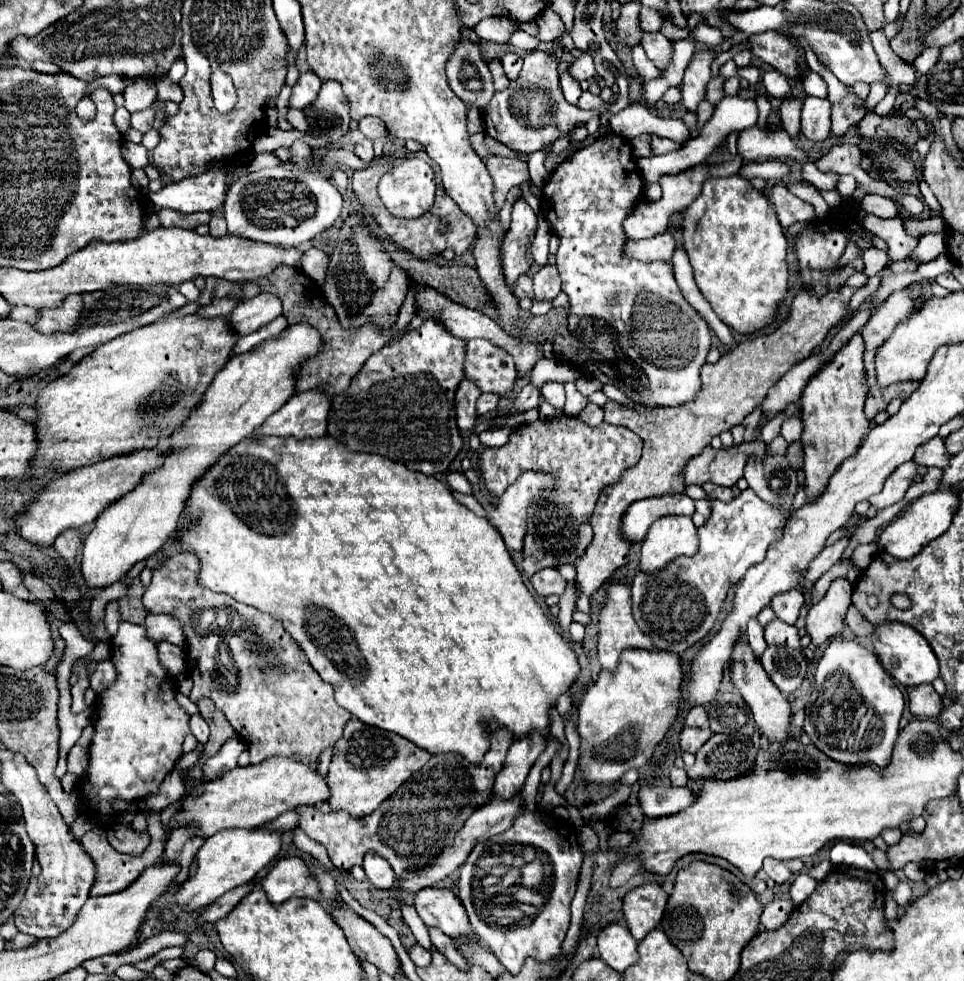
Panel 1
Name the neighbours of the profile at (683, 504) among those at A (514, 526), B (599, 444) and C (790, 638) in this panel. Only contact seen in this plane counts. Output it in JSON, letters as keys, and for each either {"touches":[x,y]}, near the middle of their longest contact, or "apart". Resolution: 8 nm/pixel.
{"A":"apart","B":"apart","C":"apart"}

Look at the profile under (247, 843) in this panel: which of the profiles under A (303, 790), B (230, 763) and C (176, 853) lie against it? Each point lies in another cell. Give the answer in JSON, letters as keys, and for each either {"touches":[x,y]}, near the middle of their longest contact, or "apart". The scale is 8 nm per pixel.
{"A":{"touches":[235,827]},"B":"apart","C":{"touches":[199,847]}}

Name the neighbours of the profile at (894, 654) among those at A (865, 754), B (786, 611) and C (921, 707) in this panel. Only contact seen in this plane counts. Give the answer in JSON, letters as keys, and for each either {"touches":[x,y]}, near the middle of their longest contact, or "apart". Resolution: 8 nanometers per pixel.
{"A":{"touches":[885,669]},"B":"apart","C":{"touches":[919,685]}}

